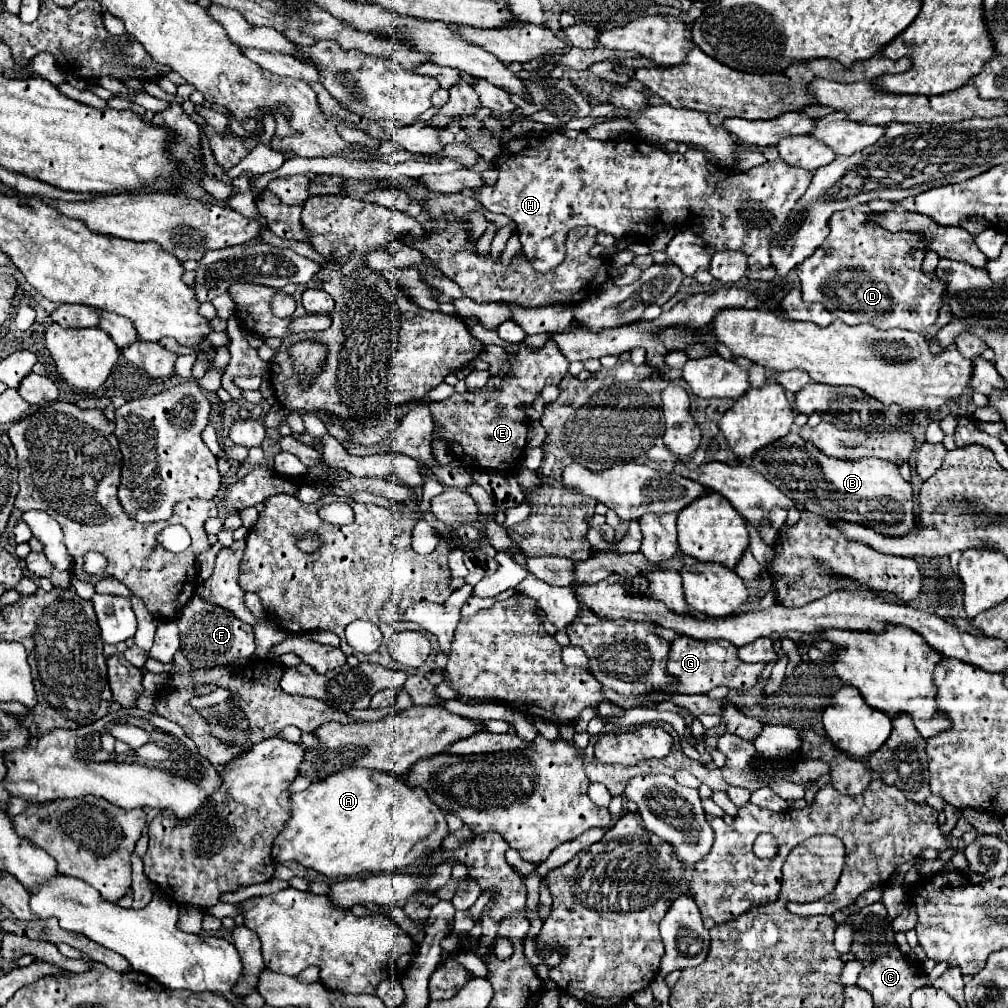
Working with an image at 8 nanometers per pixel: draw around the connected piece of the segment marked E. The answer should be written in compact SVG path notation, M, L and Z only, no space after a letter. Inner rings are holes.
M520 343L520 351L516 353L516 359L508 357L508 361L512 365L514 377L490 377L490 381L484 389L454 393L450 399L446 399L442 403L430 403L434 421L442 427L440 433L448 439L456 459L464 465L492 469L492 471L516 471L520 467L520 459L526 449L526 433L528 433L528 423L530 423L530 419L520 409L520 405L532 403L544 385L548 385L548 383L558 385L568 371L566 357L562 357L562 353L558 353L558 349L554 349L554 345L546 345L546 349L532 351Z

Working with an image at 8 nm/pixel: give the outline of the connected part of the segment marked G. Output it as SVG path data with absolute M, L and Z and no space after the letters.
M678 637L672 641L672 649L670 649L670 659L666 665L666 673L670 673L670 677L676 679L676 687L664 687L664 689L656 689L644 697L636 697L642 701L650 701L654 705L664 703L668 699L668 693L684 693L684 695L692 695L692 693L708 693L712 687L724 685L728 689L750 689L758 683L758 677L764 671L764 663L756 663L756 665L746 665L744 661L738 659L738 647L732 645L726 639L718 639L718 641L690 641L690 637Z

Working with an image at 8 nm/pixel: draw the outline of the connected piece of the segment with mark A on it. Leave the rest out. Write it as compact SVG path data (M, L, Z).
M344 769L344 771L338 771L322 781L316 781L312 783L308 789L300 791L300 793L294 793L290 797L290 819L284 823L282 827L282 833L278 833L278 837L274 839L274 847L272 847L272 857L274 861L278 863L284 863L284 861L296 861L308 869L314 869L326 877L354 877L354 875L360 875L360 873L394 873L396 869L402 869L402 867L408 867L412 863L418 863L422 857L424 857L424 851L436 851L442 843L442 839L448 835L448 829L446 829L446 821L444 821L444 815L442 811L428 799L428 795L422 791L422 789L410 789L402 779L398 777L392 777L390 773L374 773L372 769Z

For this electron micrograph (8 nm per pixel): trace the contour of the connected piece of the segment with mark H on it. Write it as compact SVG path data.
M562 133L514 139L506 143L494 163L494 169L498 171L498 181L492 187L474 189L474 199L490 213L504 213L518 225L522 251L538 271L550 271L562 263L566 233L574 227L592 225L604 233L612 233L618 239L622 233L644 233L646 229L652 231L652 237L656 237L660 231L686 227L686 223L694 233L706 237L708 249L712 253L738 249L748 255L750 271L766 269L770 267L770 241L774 233L780 231L786 217L790 215L790 209L802 197L812 179L810 171L790 167L780 157L776 161L766 161L764 165L746 173L734 173L722 167L714 167L696 149L688 149L686 155L668 155L660 147L642 139L596 141L586 133L580 133L574 139Z

